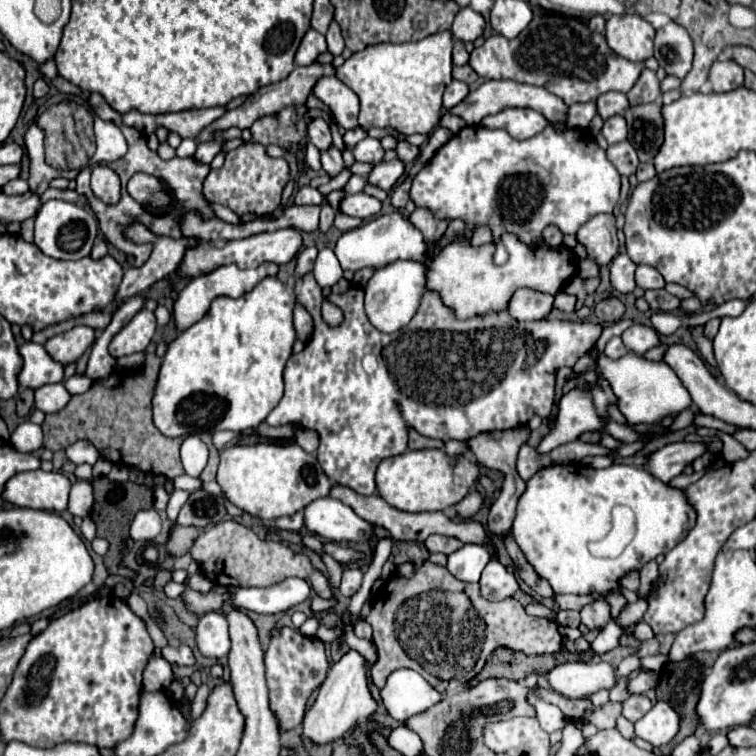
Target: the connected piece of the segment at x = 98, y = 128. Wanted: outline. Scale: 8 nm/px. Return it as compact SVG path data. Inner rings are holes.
M95 117L95 155L91 157L89 165L95 165L99 161L117 161L127 153L127 141L121 133L121 129L113 123L101 121L99 117Z

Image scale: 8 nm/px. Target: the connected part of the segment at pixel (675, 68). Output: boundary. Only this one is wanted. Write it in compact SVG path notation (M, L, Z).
M673 21L661 27L655 35L655 59L667 75L683 79L693 67L693 41L689 33Z

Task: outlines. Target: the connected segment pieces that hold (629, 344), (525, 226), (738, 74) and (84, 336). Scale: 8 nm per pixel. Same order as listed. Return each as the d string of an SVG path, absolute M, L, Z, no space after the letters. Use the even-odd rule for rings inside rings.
M631 325L623 335L621 335L625 347L637 355L643 355L645 351L657 347L661 343L657 331L653 327L645 325Z
M471 125L471 127L463 127L457 135L453 135L435 155L433 159L429 161L429 165L425 169L421 169L417 173L417 177L413 179L413 185L411 185L411 199L415 201L417 207L427 207L427 209L433 209L433 213L437 213L437 217L447 217L447 219L465 219L469 227L477 227L477 225L489 225L493 229L493 239L497 243L497 253L493 257L493 261L497 261L497 265L503 265L507 261L507 249L499 243L501 239L501 233L505 231L511 231L515 233L517 237L521 237L521 241L529 243L533 241L533 237L539 237L541 231L549 225L549 223L555 223L559 225L559 229L563 233L577 233L577 229L587 223L591 217L599 215L599 213L611 213L613 207L617 205L619 201L619 191L621 191L621 177L617 173L617 169L613 167L613 163L607 159L605 151L595 143L595 139L591 137L591 133L587 129L565 129L565 131L555 131L553 125L545 127L541 133L537 133L535 137L529 137L529 139L523 139L523 141L517 141L513 139L509 133L505 133L503 129L487 129L487 127L481 127L481 125Z
M715 61L709 71L709 81L717 93L727 93L743 85L743 67L735 61Z
M75 325L73 329L51 337L45 343L45 349L49 351L51 357L57 357L57 361L71 363L77 361L93 341L95 341L95 331L91 327Z

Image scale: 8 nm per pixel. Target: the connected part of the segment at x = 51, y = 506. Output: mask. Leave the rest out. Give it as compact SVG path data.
M27 471L17 473L5 485L3 499L15 507L43 509L61 513L69 505L71 481L61 471Z

